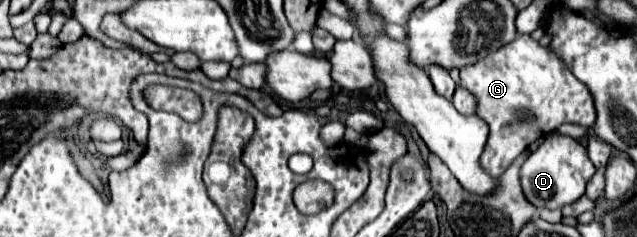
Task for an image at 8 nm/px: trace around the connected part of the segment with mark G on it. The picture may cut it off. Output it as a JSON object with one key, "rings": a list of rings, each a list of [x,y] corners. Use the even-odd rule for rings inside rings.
{"rings":[[[519,35],[509,45],[497,49],[495,53],[489,53],[489,57],[485,57],[483,61],[463,67],[461,69],[461,85],[473,93],[473,97],[477,99],[475,115],[479,115],[491,129],[489,141],[481,155],[481,169],[485,173],[489,173],[491,177],[501,177],[505,173],[505,169],[515,161],[517,155],[521,155],[539,137],[557,131],[559,125],[577,123],[577,125],[583,125],[589,129],[595,123],[595,105],[593,105],[589,89],[581,81],[577,81],[577,77],[573,77],[573,73],[569,73],[569,69],[565,69],[565,65],[561,63],[561,59],[555,53],[549,53],[547,47],[541,47],[529,35]],[[523,107],[533,113],[533,119],[521,123],[515,117],[515,111],[523,109]]]}

